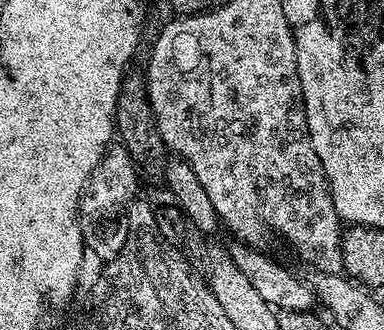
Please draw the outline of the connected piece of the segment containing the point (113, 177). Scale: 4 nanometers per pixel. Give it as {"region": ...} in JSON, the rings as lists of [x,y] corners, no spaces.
{"region":[[[117,142],[109,146],[100,164],[90,174],[83,197],[79,203],[79,223],[82,232],[83,245],[88,251],[91,250],[102,260],[116,258],[129,246],[129,234],[126,229],[113,230],[103,225],[111,218],[111,213],[115,210],[115,205],[128,205],[138,193],[137,172],[139,173],[135,160],[131,154]]]}

